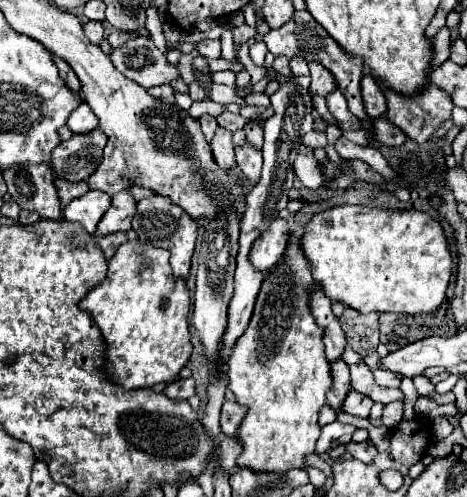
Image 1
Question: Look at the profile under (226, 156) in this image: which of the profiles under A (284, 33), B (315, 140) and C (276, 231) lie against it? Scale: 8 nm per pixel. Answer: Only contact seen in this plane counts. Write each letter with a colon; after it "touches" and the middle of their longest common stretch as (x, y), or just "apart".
A: apart
B: apart
C: apart

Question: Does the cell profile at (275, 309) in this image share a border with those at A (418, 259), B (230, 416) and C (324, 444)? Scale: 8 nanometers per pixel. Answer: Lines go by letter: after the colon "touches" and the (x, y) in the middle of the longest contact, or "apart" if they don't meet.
A: touches (310, 264)
B: touches (245, 413)
C: touches (317, 439)

